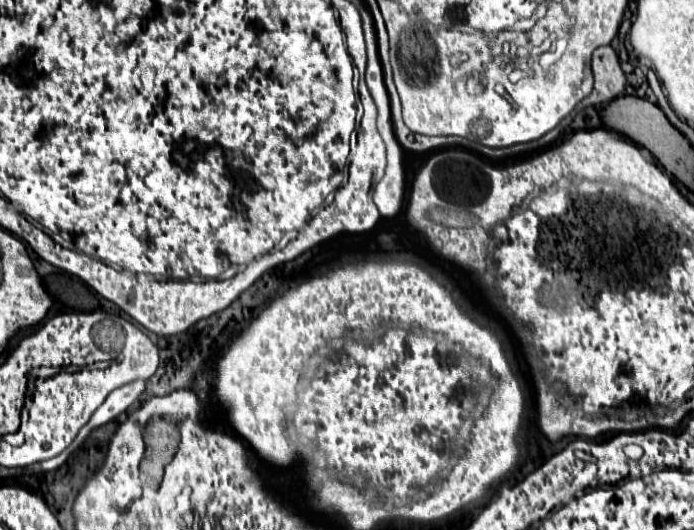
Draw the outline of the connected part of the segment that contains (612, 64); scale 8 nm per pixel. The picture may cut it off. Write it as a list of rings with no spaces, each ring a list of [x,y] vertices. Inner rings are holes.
[[[599,47],[593,53],[595,91],[603,91],[603,101],[613,101],[625,91],[625,73],[619,65],[619,57],[613,47]]]

